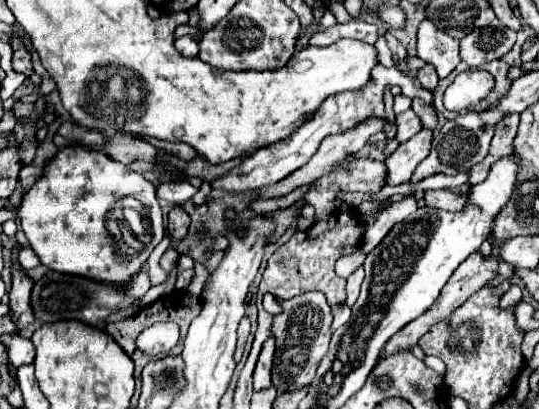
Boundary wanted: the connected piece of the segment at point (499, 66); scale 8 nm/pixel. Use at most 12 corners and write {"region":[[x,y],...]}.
{"region":[[503,59],[485,63],[495,87],[475,111],[487,111],[511,87],[511,67]]}

